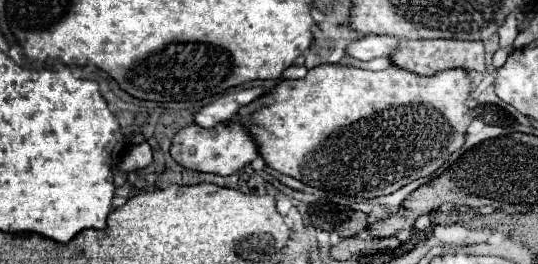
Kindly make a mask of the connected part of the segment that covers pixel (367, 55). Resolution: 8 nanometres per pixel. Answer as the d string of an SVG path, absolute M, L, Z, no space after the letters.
M365 35L347 45L345 53L359 61L371 61L375 57L391 57L397 49L397 37L389 35Z

